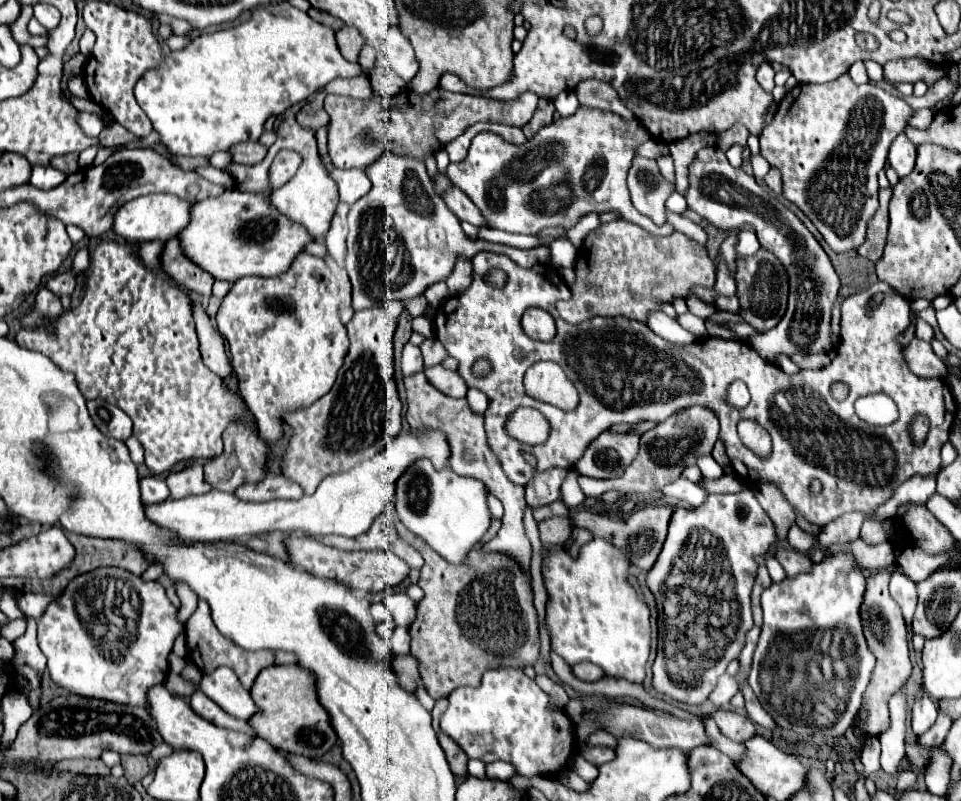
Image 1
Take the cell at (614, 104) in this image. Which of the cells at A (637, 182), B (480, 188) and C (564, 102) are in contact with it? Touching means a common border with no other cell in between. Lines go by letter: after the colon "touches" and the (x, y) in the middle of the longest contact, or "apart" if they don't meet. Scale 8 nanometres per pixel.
A: apart
B: touches (607, 110)
C: touches (577, 97)

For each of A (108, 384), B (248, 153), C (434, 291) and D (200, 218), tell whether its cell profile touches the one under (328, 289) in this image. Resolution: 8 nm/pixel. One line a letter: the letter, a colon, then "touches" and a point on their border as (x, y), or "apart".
A: touches (242, 401)
B: apart
C: apart
D: touches (269, 276)

